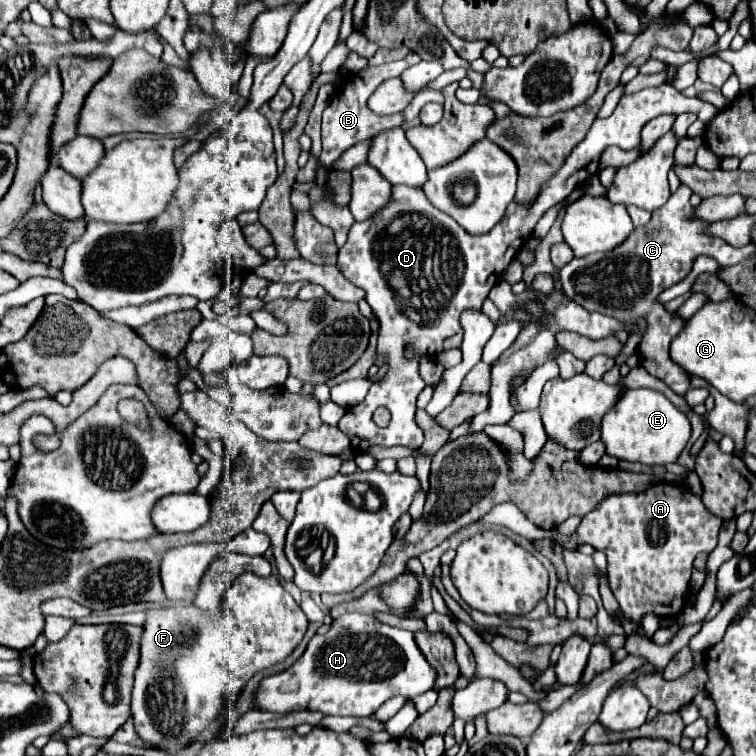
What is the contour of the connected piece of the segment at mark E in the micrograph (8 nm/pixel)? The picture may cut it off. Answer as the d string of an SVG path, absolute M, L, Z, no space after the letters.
M623 383L621 385L621 397L617 403L603 415L603 429L601 429L601 441L605 443L605 453L613 455L617 459L625 461L637 461L643 465L665 465L675 463L679 453L685 449L685 443L691 437L691 425L685 413L681 413L663 393L653 389L629 389Z

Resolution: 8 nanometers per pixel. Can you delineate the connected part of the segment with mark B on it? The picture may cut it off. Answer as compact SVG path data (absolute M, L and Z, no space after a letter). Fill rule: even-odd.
M409 53L405 59L401 61L393 61L393 63L385 63L379 67L365 67L361 71L357 71L355 75L351 75L339 89L339 95L335 95L335 101L329 103L329 107L323 111L323 151L319 161L329 167L335 159L341 157L343 151L347 151L349 147L353 147L359 141L371 139L377 133L381 133L381 129L389 129L389 127L401 127L403 125L403 113L395 113L395 115L375 115L369 107L367 107L367 99L371 97L371 93L377 89L377 85L381 85L381 81L389 79L389 77L399 77L407 67L419 63L421 57L417 53Z

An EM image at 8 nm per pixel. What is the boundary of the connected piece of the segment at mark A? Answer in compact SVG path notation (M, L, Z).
M657 483L645 493L615 495L603 501L589 517L583 517L573 535L561 535L557 529L541 529L527 517L517 513L517 507L497 505L497 509L479 519L487 525L505 525L511 531L527 539L553 539L565 549L579 549L581 545L593 545L607 555L609 585L615 599L621 605L625 617L635 623L645 613L659 617L677 617L685 607L689 593L689 577L693 559L697 553L711 553L717 547L717 537L723 521L709 513L701 497L693 495L685 485Z

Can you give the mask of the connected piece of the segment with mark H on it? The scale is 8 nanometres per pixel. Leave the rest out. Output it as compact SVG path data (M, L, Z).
M341 615L333 619L331 629L323 637L313 637L305 649L305 653L285 671L279 675L265 677L259 687L255 689L253 705L257 711L269 711L269 713L291 713L291 711L321 711L323 715L351 715L351 717L371 717L389 697L403 695L403 697L415 697L433 687L437 673L433 673L433 667L425 661L423 653L417 649L413 633L389 627L385 623L379 623L379 619L371 615Z

